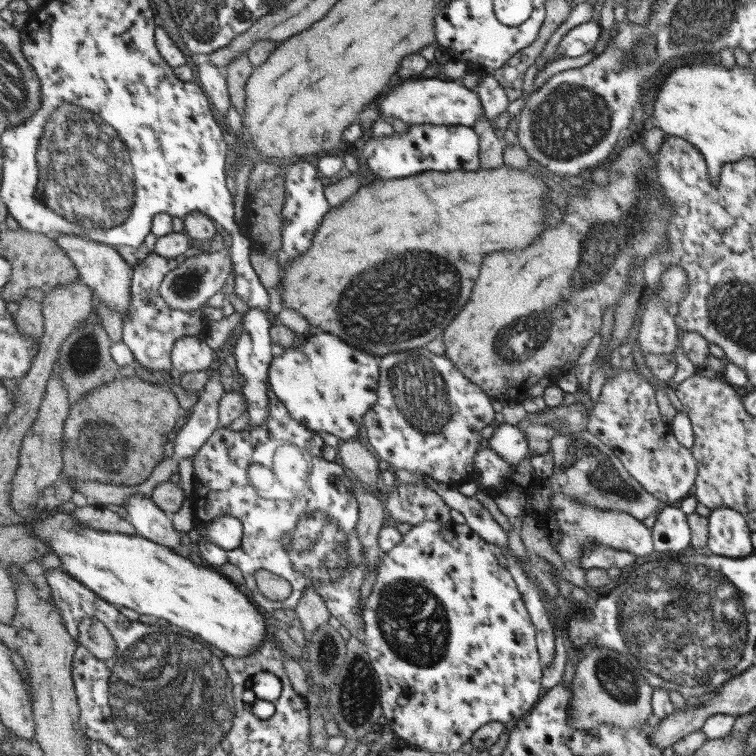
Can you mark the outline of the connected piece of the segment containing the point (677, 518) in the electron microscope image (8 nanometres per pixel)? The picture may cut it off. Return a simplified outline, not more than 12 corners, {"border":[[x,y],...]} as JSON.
{"border":[[665,505],[650,528],[653,550],[689,552],[690,530],[679,508]]}

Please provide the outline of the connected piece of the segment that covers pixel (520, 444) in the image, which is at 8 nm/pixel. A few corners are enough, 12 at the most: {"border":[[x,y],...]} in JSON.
{"border":[[495,425],[486,443],[517,465],[530,454],[527,433]]}

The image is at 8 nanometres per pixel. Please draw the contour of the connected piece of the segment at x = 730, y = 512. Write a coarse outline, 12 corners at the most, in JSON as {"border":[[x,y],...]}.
{"border":[[733,508],[707,516],[707,548],[725,558],[754,550],[747,516]]}

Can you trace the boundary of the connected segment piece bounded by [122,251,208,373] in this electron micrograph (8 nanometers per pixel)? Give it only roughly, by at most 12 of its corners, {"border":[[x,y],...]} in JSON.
{"border":[[178,260],[134,267],[123,340],[136,363],[174,373],[173,348],[200,337],[203,310],[175,310],[161,283]]}

